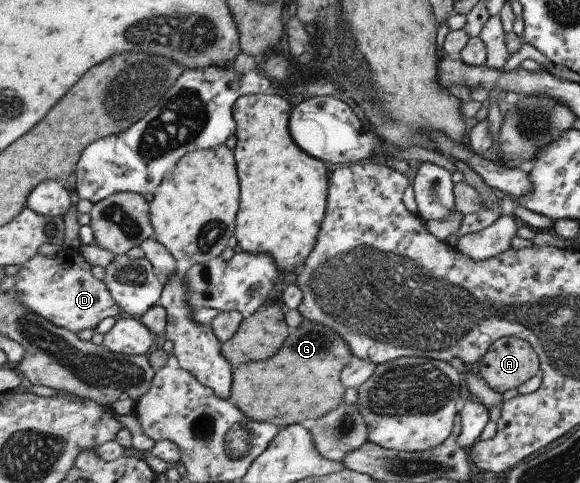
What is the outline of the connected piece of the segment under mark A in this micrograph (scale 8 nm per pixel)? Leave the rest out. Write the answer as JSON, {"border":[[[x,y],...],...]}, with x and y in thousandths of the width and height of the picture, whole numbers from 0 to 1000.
{"border":[[[888,696],[850,706],[819,760],[826,781],[860,814],[893,803],[929,764],[926,733],[910,706]]]}

